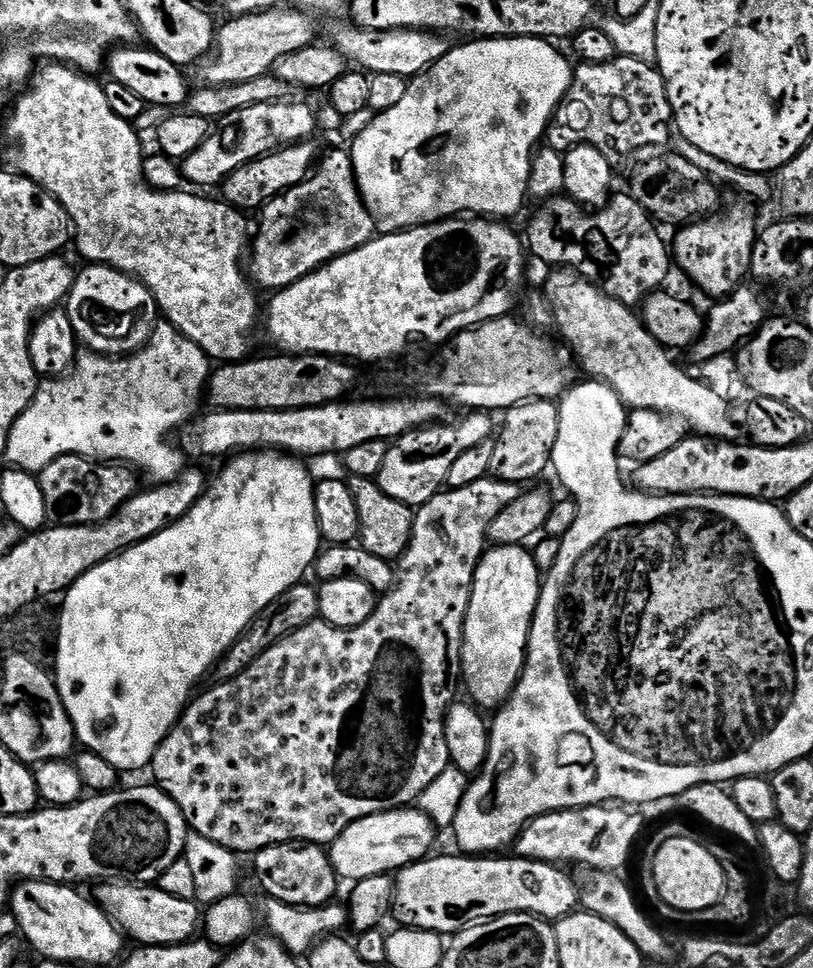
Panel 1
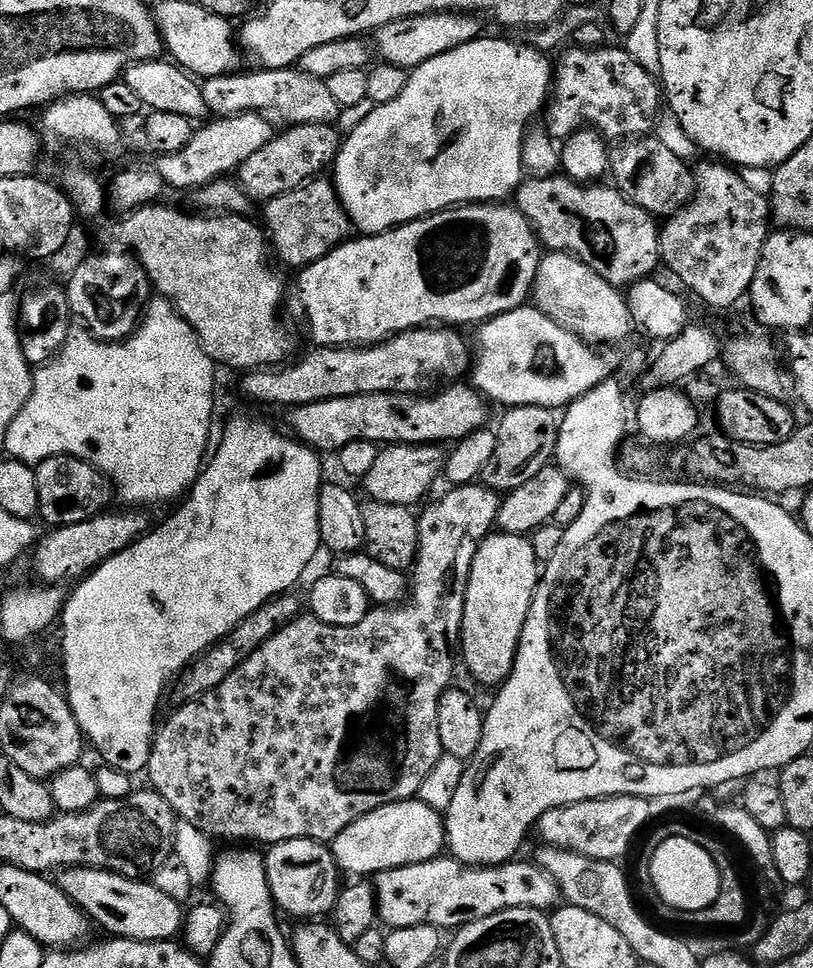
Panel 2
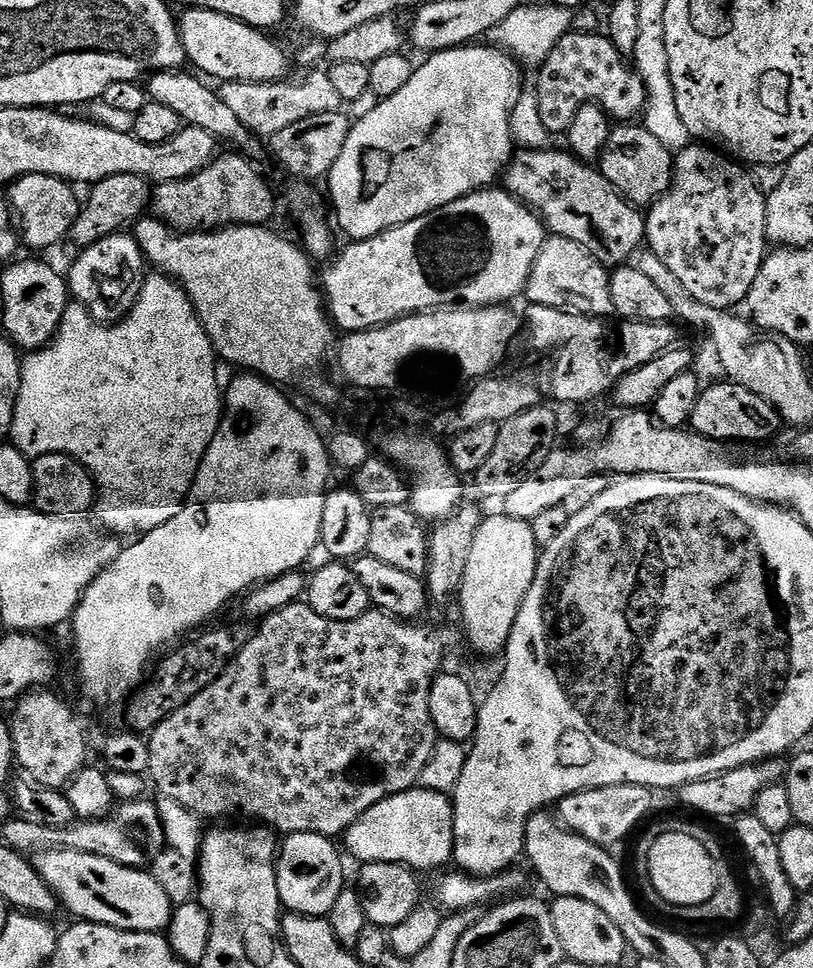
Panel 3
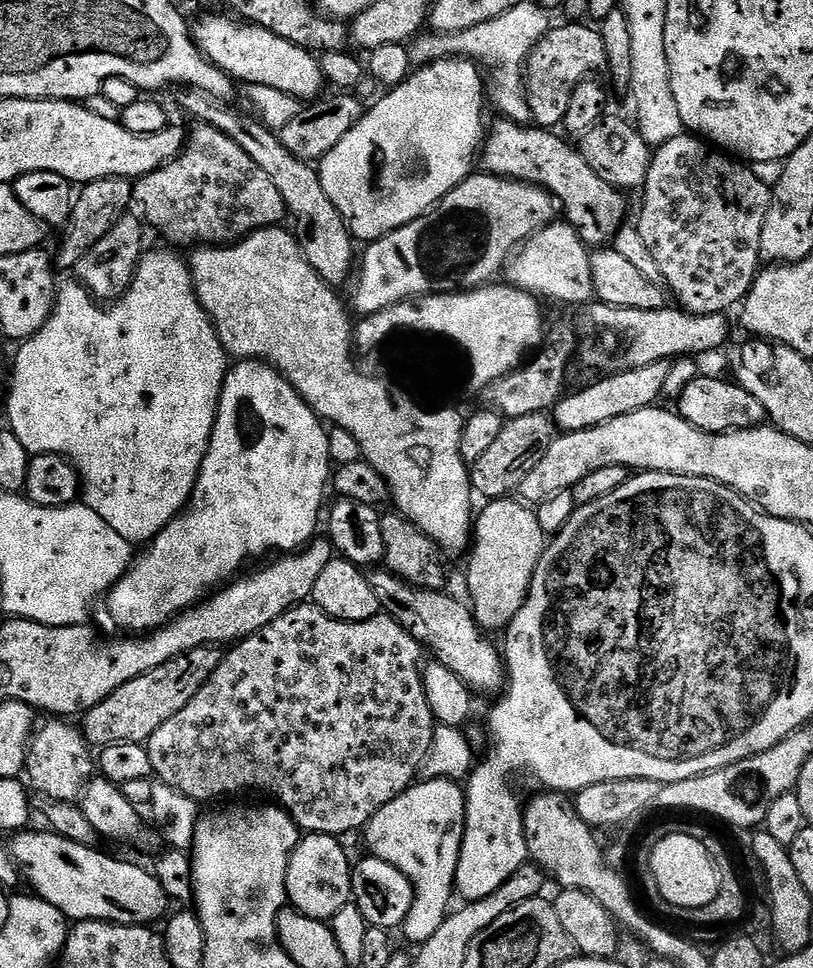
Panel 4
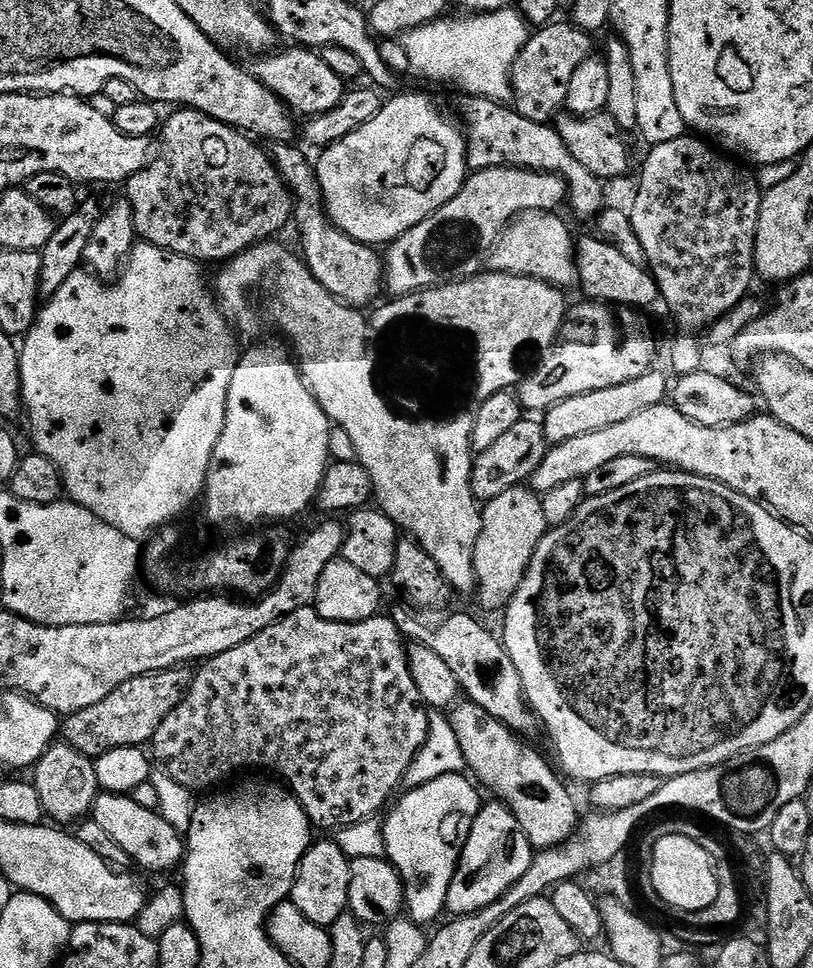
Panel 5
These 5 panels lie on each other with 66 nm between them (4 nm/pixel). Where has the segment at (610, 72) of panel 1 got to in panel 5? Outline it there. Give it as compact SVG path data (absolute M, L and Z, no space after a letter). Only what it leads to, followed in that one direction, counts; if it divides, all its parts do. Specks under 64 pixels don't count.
M571 22L545 24L529 35L526 46L522 46L512 67L511 103L516 112L522 114L522 118L530 118L530 122L539 124L552 124L561 115L574 70L578 70L578 66L582 66L582 62L593 55L592 40L589 33Z

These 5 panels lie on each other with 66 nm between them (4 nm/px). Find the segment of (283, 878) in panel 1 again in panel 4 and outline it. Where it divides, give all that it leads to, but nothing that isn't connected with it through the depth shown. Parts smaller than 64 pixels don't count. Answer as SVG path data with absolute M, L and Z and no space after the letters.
M315 834L305 835L297 842L286 870L288 904L297 912L328 922L334 914L338 914L338 910L342 910L342 906L350 903L354 864L351 859L348 861L348 852L340 843L337 837Z

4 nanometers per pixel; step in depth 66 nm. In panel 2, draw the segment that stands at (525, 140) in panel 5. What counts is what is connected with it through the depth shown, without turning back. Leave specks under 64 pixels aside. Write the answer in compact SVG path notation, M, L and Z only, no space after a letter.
M563 174L528 178L521 183L520 191L516 193L514 200L522 215L532 224L532 229L535 230L541 245L548 252L571 252L582 262L586 262L586 266L602 274L606 282L624 290L640 280L649 279L661 267L660 228L657 217L642 210L638 205L631 204L619 188L600 187L604 186L577 184L571 177Z

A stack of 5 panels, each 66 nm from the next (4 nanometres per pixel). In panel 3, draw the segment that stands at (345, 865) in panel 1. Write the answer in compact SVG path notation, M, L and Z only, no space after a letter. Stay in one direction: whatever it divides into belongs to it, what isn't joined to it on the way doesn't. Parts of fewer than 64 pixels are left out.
M419 786L399 792L378 802L378 806L370 806L370 810L366 810L366 814L358 818L358 822L350 825L346 839L349 852L347 855L357 856L364 864L402 864L417 874L444 868L454 860L454 810L451 799L445 793Z

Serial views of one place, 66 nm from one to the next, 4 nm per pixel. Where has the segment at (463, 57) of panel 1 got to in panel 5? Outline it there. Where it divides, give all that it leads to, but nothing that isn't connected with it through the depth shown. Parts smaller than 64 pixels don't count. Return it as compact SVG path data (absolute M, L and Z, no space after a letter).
M416 92L389 99L376 117L319 156L316 177L333 225L373 246L391 244L446 206L470 172L463 131L432 105L430 97Z

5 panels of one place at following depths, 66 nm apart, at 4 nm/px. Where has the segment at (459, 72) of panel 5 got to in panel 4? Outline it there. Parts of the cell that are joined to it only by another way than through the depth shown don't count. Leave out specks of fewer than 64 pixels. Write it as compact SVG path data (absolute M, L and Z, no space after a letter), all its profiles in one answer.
M521 2L518 6L514 6L514 10L498 18L453 36L421 35L410 48L412 63L416 66L429 66L445 58L467 58L473 62L479 62L485 69L486 67L493 68L496 71L496 81L493 84L491 81L490 98L491 101L493 98L496 102L496 108L500 111L497 113L505 120L527 125L532 115L528 105L528 96L524 92L526 69L530 54L548 33L550 27L548 20L550 20L549 13L545 12L539 3Z

